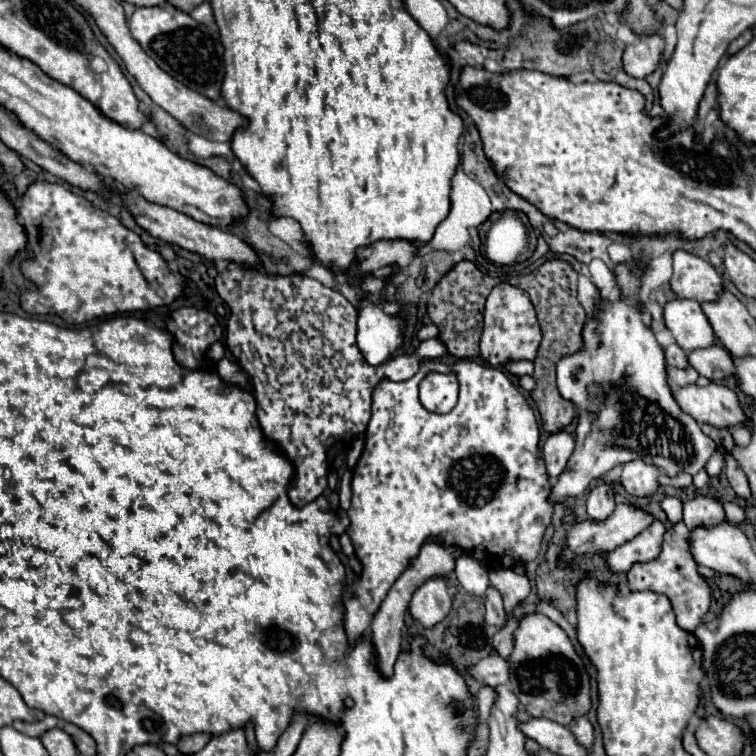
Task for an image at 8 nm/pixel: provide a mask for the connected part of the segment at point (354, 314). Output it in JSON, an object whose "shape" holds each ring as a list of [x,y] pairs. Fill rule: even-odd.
{"shape":[[[228,263],[228,267],[216,277],[216,291],[229,309],[226,348],[236,357],[240,369],[248,375],[258,403],[256,415],[260,427],[266,439],[274,441],[296,467],[296,475],[288,491],[288,497],[296,507],[304,507],[324,493],[330,463],[342,455],[342,451],[350,449],[356,435],[366,431],[372,417],[370,409],[376,385],[382,379],[406,381],[418,371],[421,361],[447,355],[446,346],[436,337],[422,342],[412,354],[398,355],[378,367],[368,365],[356,345],[358,309],[342,293],[306,275],[272,279],[262,271]]]}

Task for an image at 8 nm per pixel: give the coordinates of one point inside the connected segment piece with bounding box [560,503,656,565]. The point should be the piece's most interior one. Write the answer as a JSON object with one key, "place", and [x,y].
{"place":[626,521]}

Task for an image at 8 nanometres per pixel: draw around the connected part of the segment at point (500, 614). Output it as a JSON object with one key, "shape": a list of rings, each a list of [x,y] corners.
{"shape":[[[490,587],[486,593],[486,623],[496,625],[496,627],[502,627],[506,623],[502,597],[494,587]]]}

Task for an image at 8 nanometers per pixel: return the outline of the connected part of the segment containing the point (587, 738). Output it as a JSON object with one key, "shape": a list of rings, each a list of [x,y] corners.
{"shape":[[[580,717],[580,719],[572,721],[568,729],[574,733],[578,743],[582,743],[584,747],[590,749],[594,745],[594,727],[592,727],[592,723],[586,717]]]}

